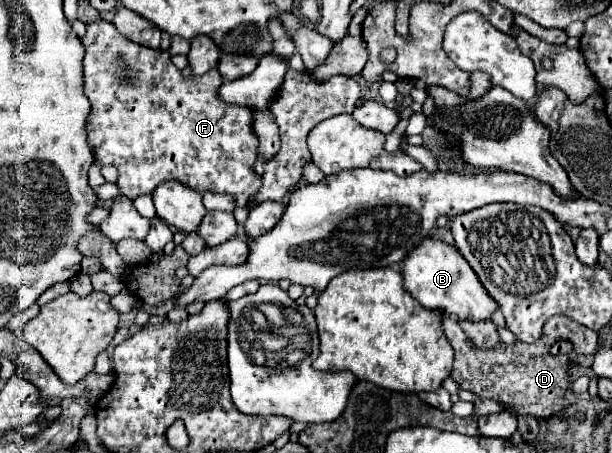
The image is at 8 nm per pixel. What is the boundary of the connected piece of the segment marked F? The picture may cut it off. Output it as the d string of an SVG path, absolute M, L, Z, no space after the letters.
M97 20L87 26L87 34L81 38L87 50L83 60L85 96L91 102L85 130L95 160L101 166L113 164L119 170L117 186L129 200L151 194L155 186L165 180L175 180L191 190L197 190L199 194L229 194L235 200L235 206L249 206L261 188L261 180L253 170L257 158L257 136L251 128L253 110L247 106L231 106L217 98L217 90L223 84L217 70L209 70L203 76L191 76L187 80L171 62L169 52L153 54L149 48L119 36L121 34L115 30L113 22Z

